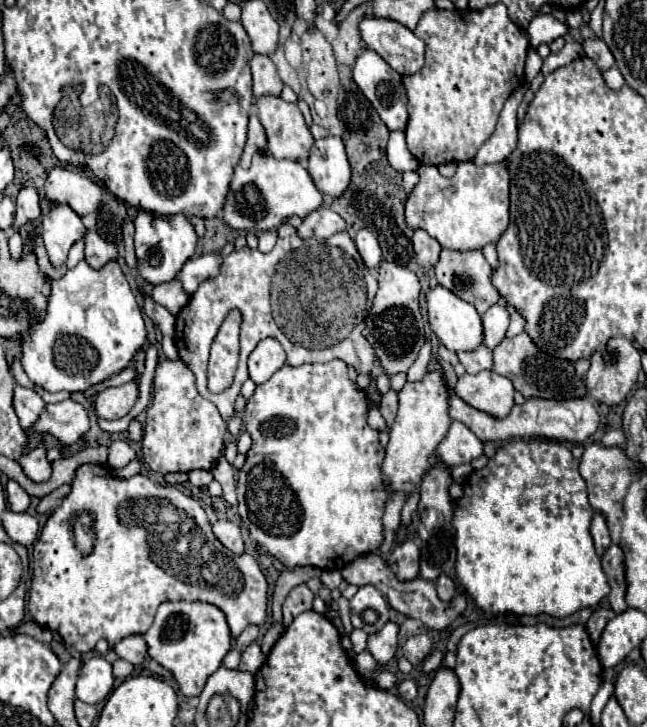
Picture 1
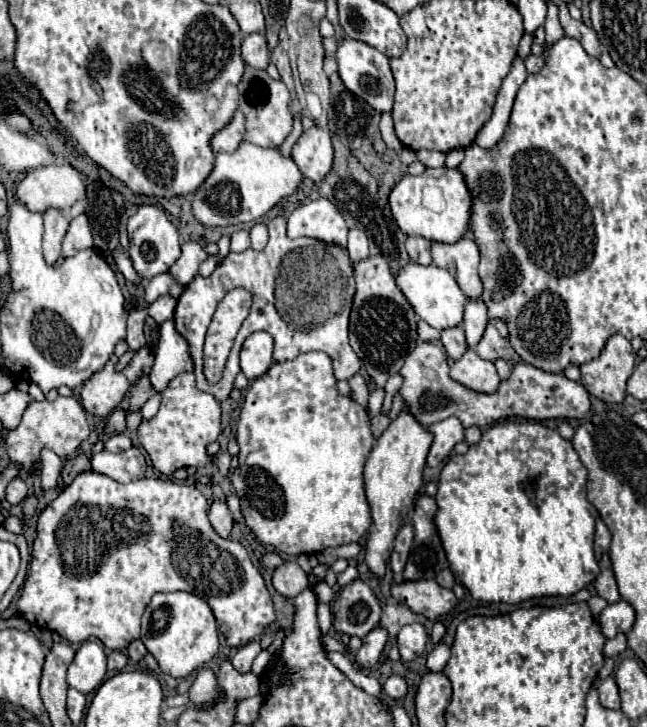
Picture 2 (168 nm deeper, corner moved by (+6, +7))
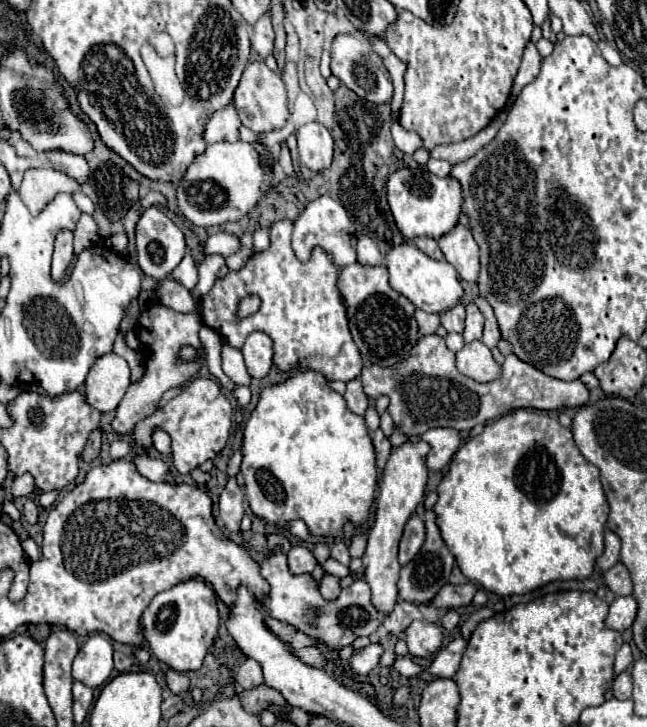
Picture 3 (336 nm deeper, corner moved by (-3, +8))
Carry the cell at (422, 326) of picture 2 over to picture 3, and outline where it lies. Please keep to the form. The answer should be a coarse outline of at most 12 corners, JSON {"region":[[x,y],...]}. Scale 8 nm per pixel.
{"region":[[423,310],[415,312],[419,332],[423,336],[435,334],[441,326],[437,314]]}

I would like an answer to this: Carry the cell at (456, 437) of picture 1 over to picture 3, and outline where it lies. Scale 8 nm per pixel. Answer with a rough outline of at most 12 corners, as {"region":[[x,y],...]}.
{"region":[[431,428],[429,470],[447,466],[461,446],[455,428]]}

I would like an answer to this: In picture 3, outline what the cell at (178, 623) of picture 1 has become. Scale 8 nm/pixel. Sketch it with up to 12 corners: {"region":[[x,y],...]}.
{"region":[[203,580],[159,592],[143,612],[149,650],[199,670],[219,638]]}

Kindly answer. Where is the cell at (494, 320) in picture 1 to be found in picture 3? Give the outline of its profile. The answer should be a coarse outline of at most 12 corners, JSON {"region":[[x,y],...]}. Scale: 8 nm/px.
{"region":[[467,304],[465,342],[483,336],[483,314],[475,304]]}

